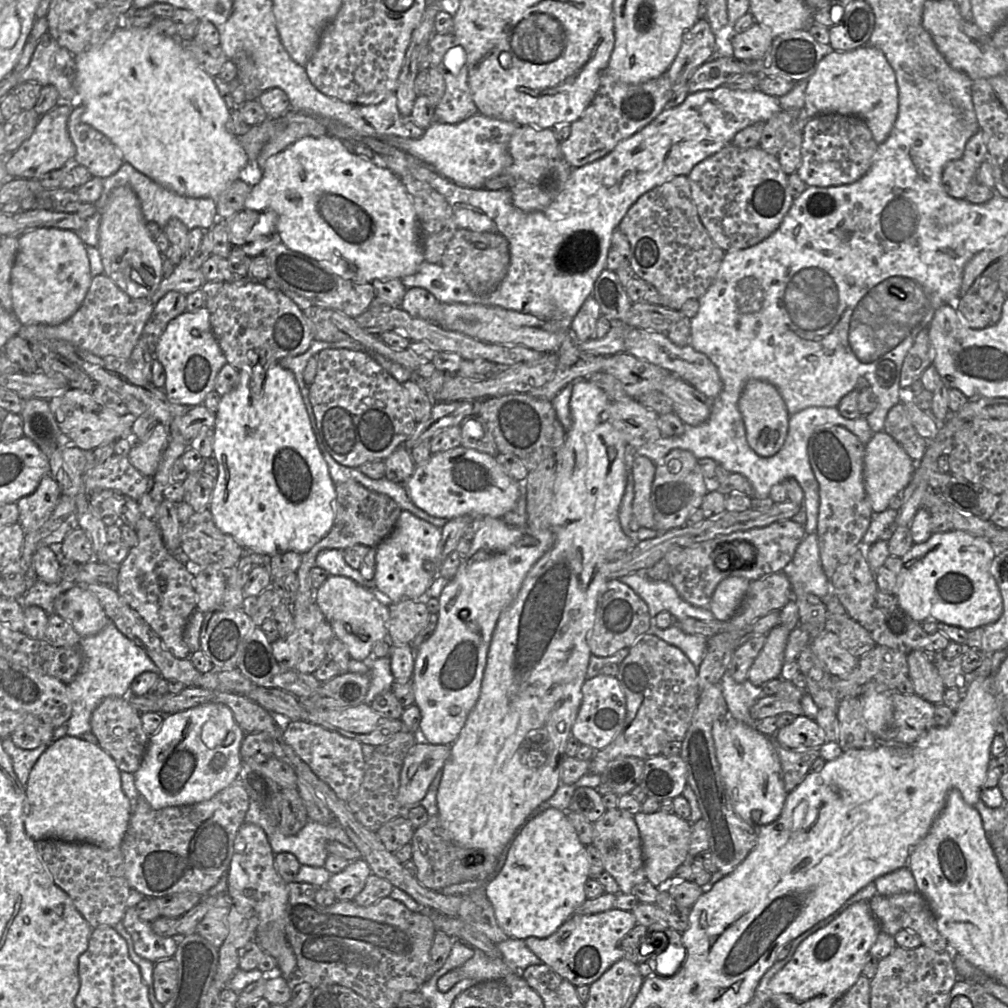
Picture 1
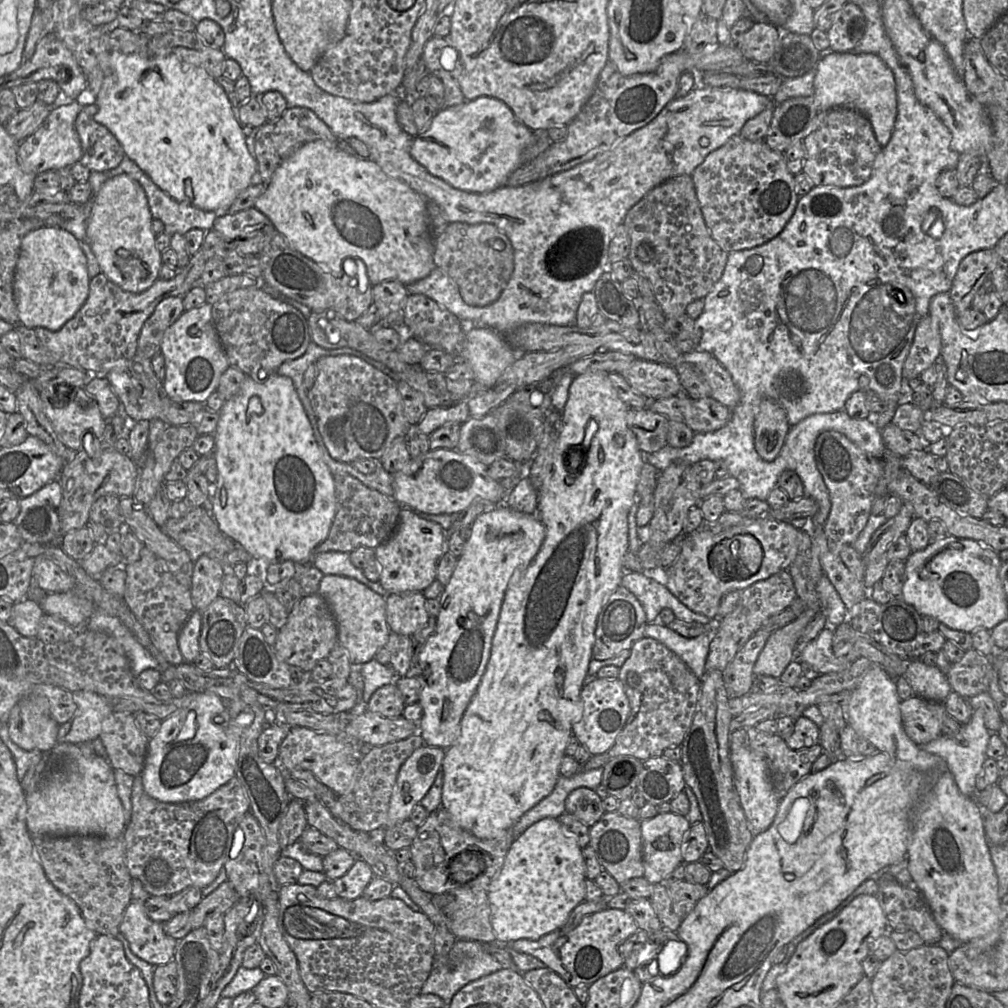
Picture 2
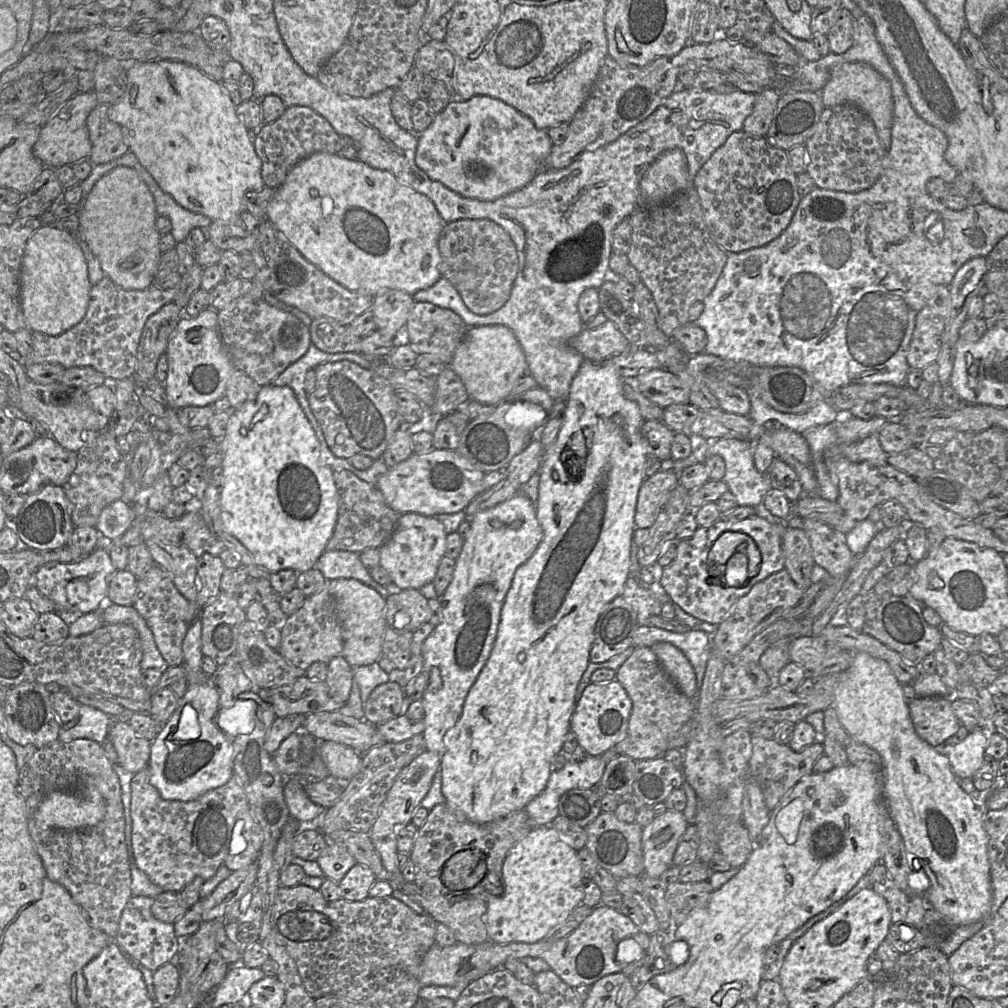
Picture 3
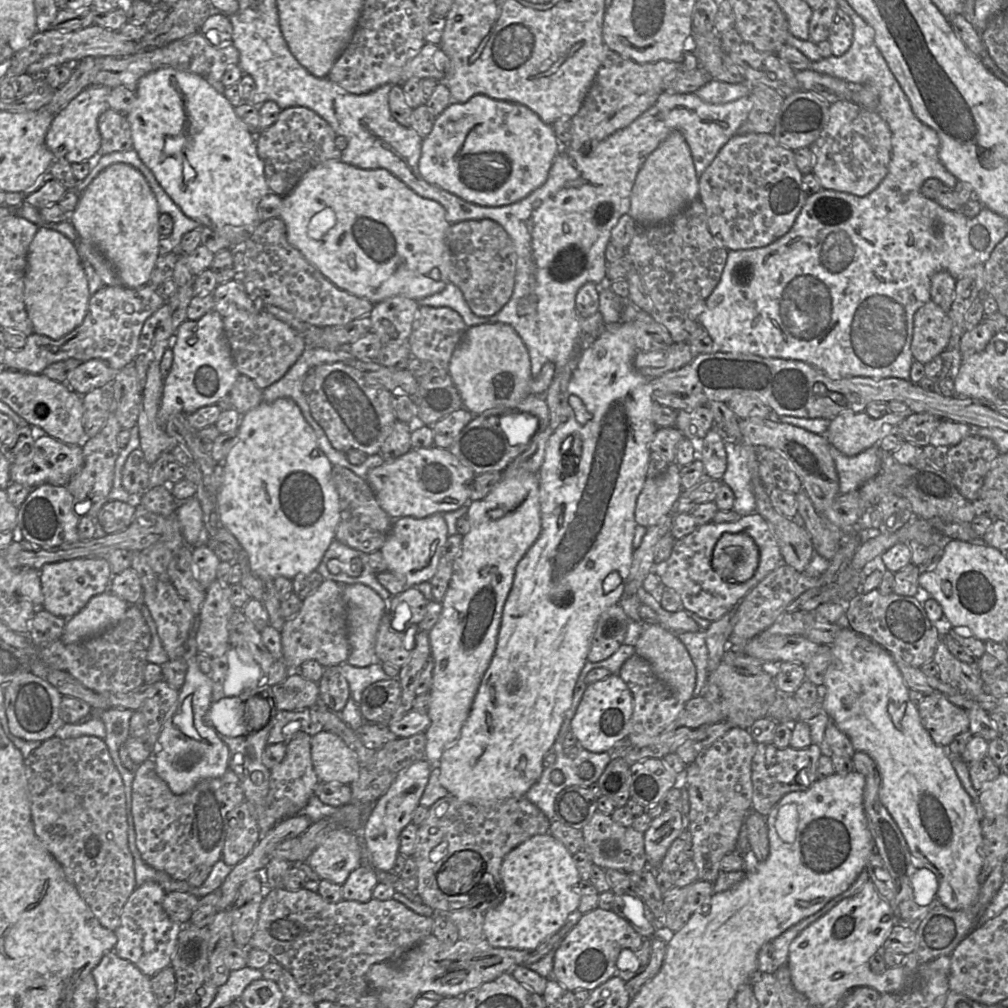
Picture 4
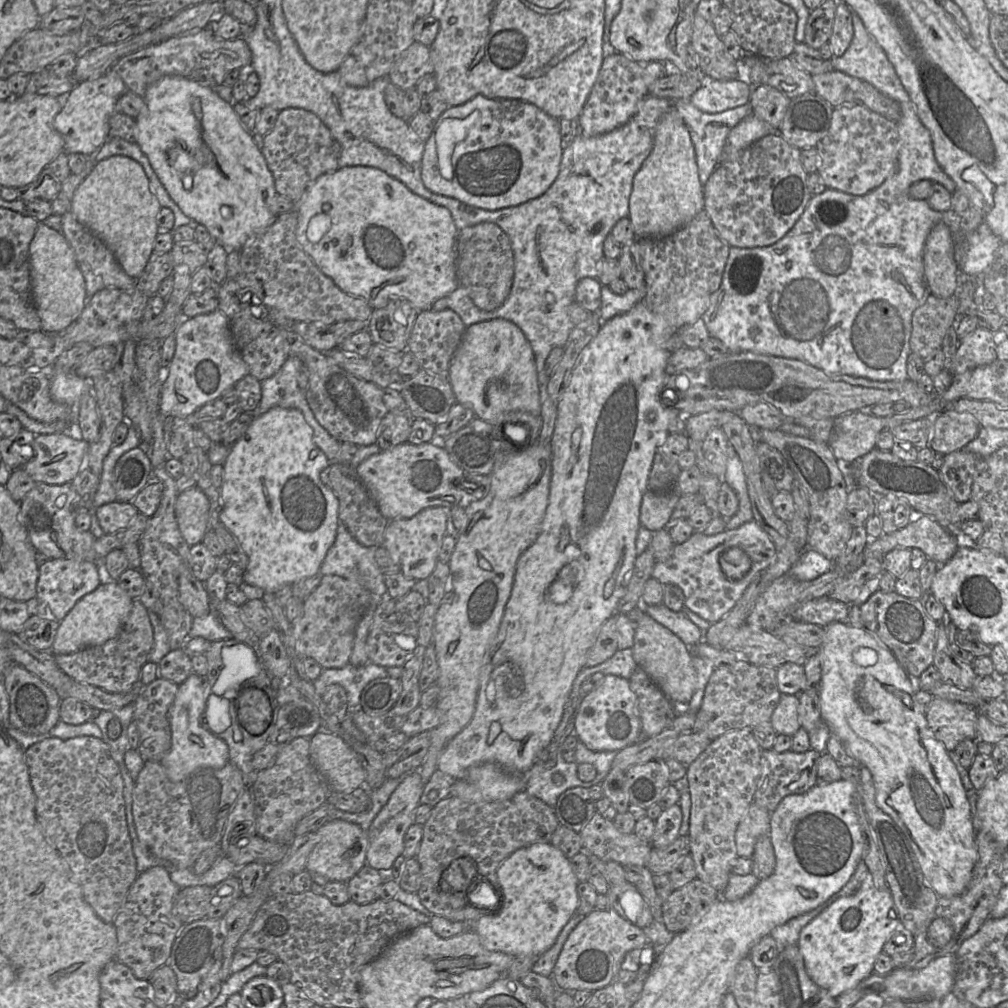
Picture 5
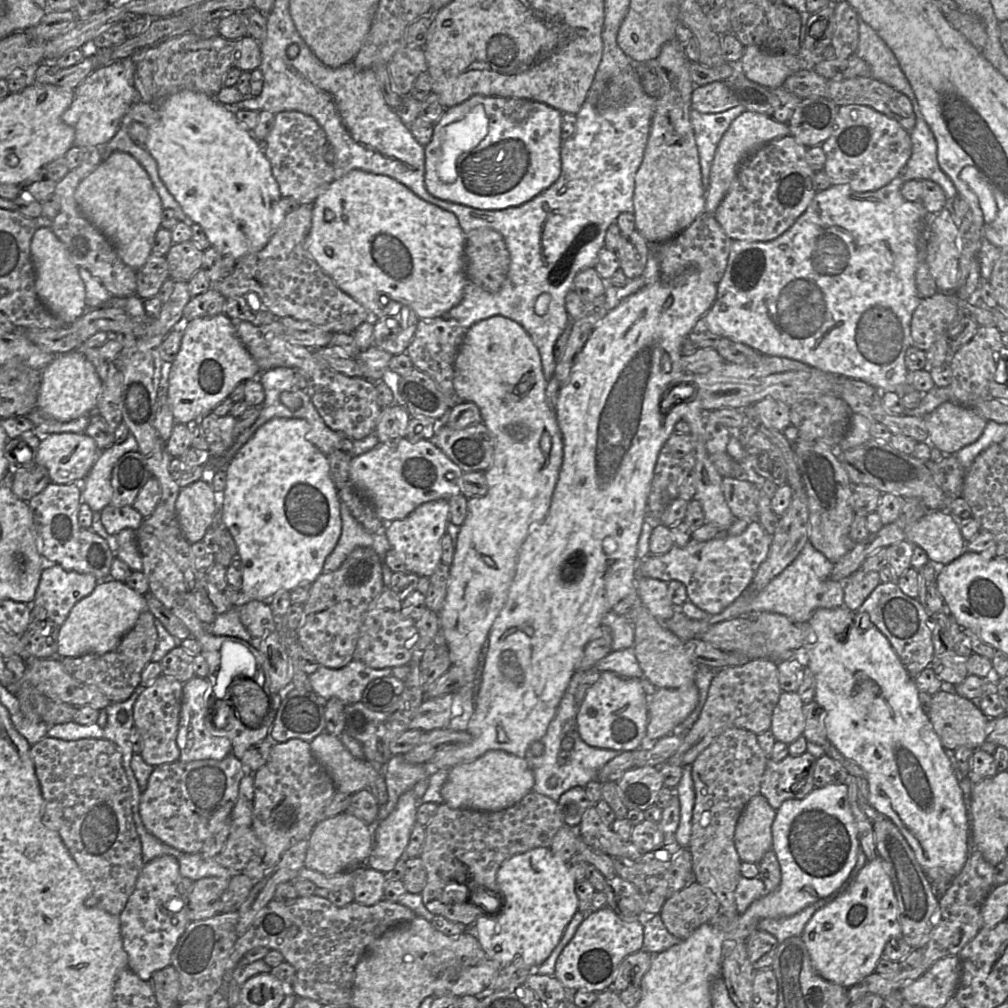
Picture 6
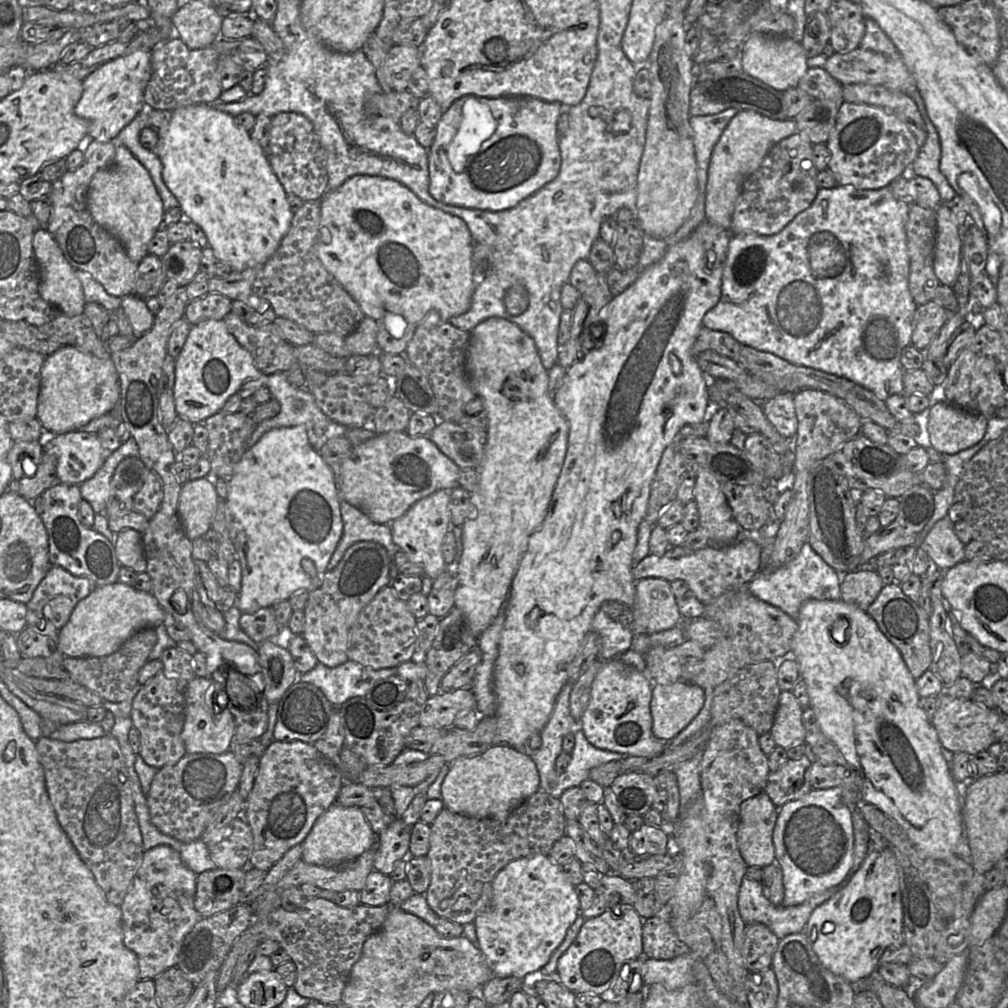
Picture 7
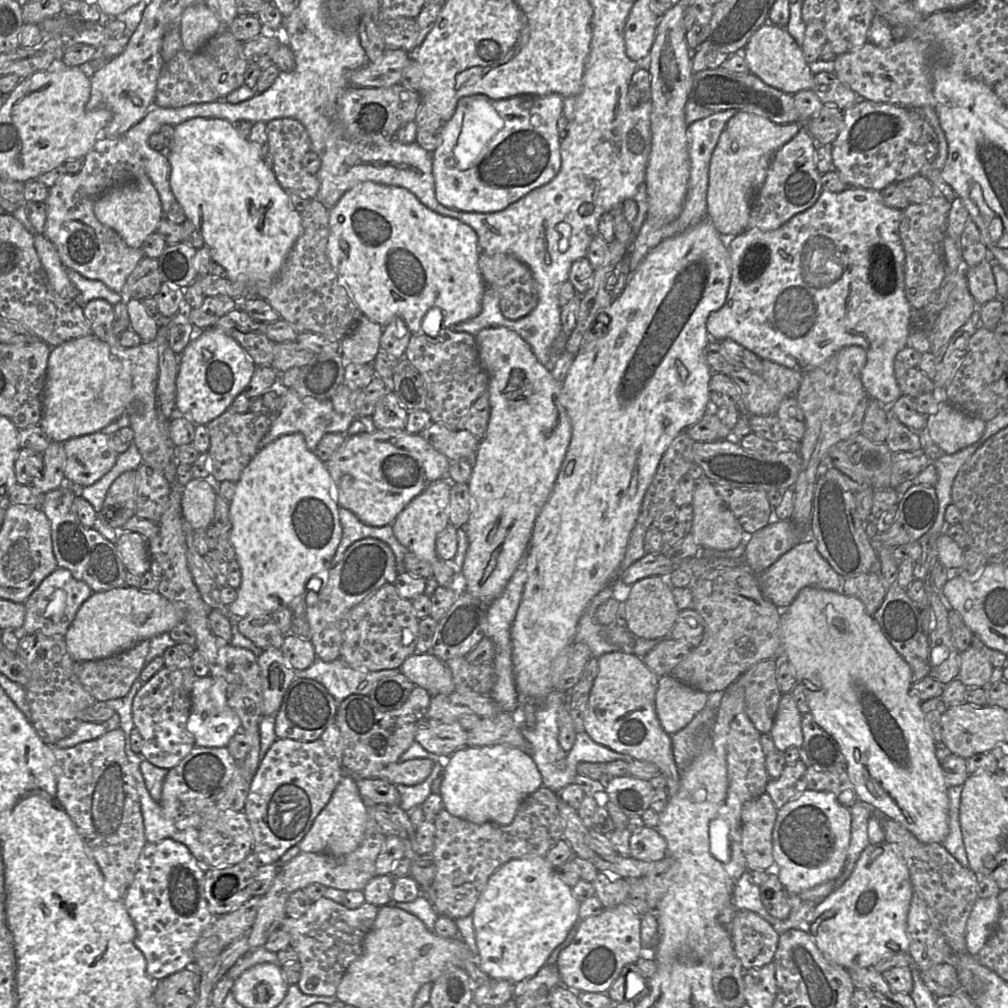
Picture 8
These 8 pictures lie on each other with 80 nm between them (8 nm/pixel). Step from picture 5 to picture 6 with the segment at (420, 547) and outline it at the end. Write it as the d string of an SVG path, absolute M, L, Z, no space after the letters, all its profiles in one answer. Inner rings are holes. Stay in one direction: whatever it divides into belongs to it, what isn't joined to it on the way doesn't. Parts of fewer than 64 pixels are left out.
M438 499L419 505L404 519L386 523L385 535L388 538L391 549L404 562L408 573L414 573L419 577L431 577L434 574L441 563L441 540L447 533L449 514L449 500Z

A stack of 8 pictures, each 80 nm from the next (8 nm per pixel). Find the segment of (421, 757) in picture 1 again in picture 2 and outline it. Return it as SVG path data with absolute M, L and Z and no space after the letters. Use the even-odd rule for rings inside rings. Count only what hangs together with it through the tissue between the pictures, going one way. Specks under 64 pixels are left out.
M424 744L416 749L401 766L396 784L392 791L388 819L383 829L391 828L410 818L414 807L421 802L433 785L438 771L442 768L445 750L439 747L432 747Z

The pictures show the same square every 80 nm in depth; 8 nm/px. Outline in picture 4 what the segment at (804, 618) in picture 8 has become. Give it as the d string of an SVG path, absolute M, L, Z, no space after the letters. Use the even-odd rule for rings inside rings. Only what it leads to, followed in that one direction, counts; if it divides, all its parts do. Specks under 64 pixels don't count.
M846 625L830 646L833 659L820 687L823 712L850 738L855 751L865 752L874 760L881 779L881 803L900 828L916 868L925 868L934 874L937 881L935 899L950 910L972 906L979 895L978 878L983 866L981 819L956 774L948 751L935 744L923 726L918 708L909 697L909 688L886 649Z

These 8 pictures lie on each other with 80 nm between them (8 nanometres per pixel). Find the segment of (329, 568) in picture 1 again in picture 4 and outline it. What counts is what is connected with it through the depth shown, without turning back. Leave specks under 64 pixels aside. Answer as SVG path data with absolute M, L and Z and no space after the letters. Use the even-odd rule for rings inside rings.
M334 539L326 550L317 571L325 580L332 580L342 585L364 584L372 588L383 600L389 600L392 595L377 580L376 572L369 566L369 554L350 548ZM337 559L341 563L339 573L331 573L327 563Z

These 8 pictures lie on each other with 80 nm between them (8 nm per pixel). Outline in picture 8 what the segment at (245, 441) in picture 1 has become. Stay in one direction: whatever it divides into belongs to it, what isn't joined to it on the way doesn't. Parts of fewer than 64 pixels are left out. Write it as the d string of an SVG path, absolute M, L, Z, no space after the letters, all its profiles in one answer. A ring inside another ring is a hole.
M299 432L286 434L258 450L235 484L234 496L229 503L230 542L240 565L241 584L237 589L237 599L231 605L214 610L238 618L253 612L273 613L281 607L288 607L299 596L306 597L306 584L313 576L320 577L325 584L343 535L340 506L325 463L308 450L304 435Z

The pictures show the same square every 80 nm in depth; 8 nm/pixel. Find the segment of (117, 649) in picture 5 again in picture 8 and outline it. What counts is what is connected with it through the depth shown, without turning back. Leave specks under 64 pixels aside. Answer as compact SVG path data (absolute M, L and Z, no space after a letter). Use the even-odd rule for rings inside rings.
M143 640L133 648L111 657L75 662L75 672L96 701L125 697L145 666L150 640Z

